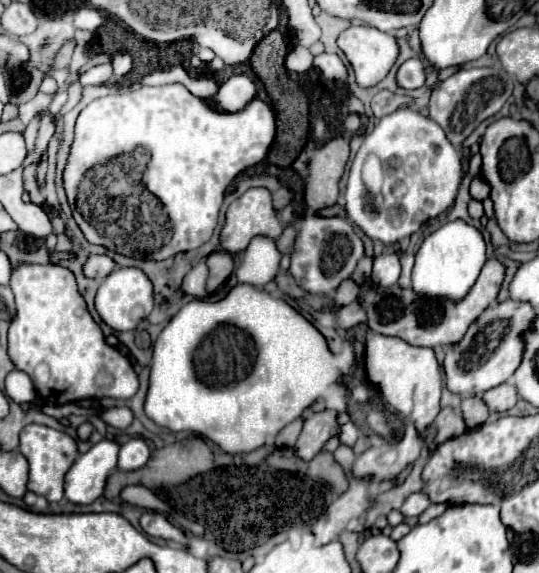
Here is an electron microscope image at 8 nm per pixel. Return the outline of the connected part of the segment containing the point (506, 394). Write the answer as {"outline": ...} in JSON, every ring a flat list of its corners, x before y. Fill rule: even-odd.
{"outline":[[507,381,507,383,501,383,501,385,485,391,483,393,483,401,487,403,487,407,491,411,505,413,505,411,515,407,515,403,519,401,519,393,517,393,515,385,511,381]]}

